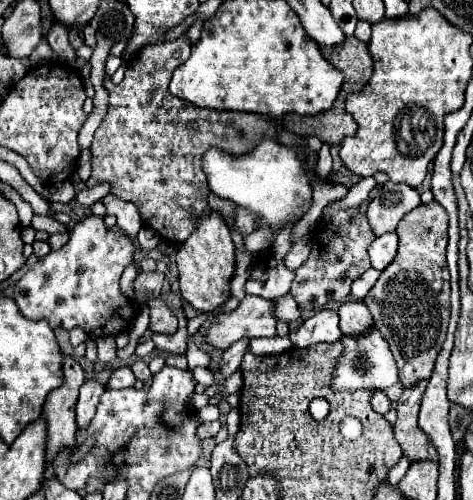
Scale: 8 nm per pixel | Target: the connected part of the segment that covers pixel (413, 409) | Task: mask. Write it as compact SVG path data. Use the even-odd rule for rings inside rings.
M427 379L421 383L415 383L415 387L405 387L401 399L397 401L397 421L393 425L395 439L399 441L403 455L409 457L409 461L437 461L437 451L431 439L423 435L423 431L417 425L419 419L419 407L421 397L427 387Z

